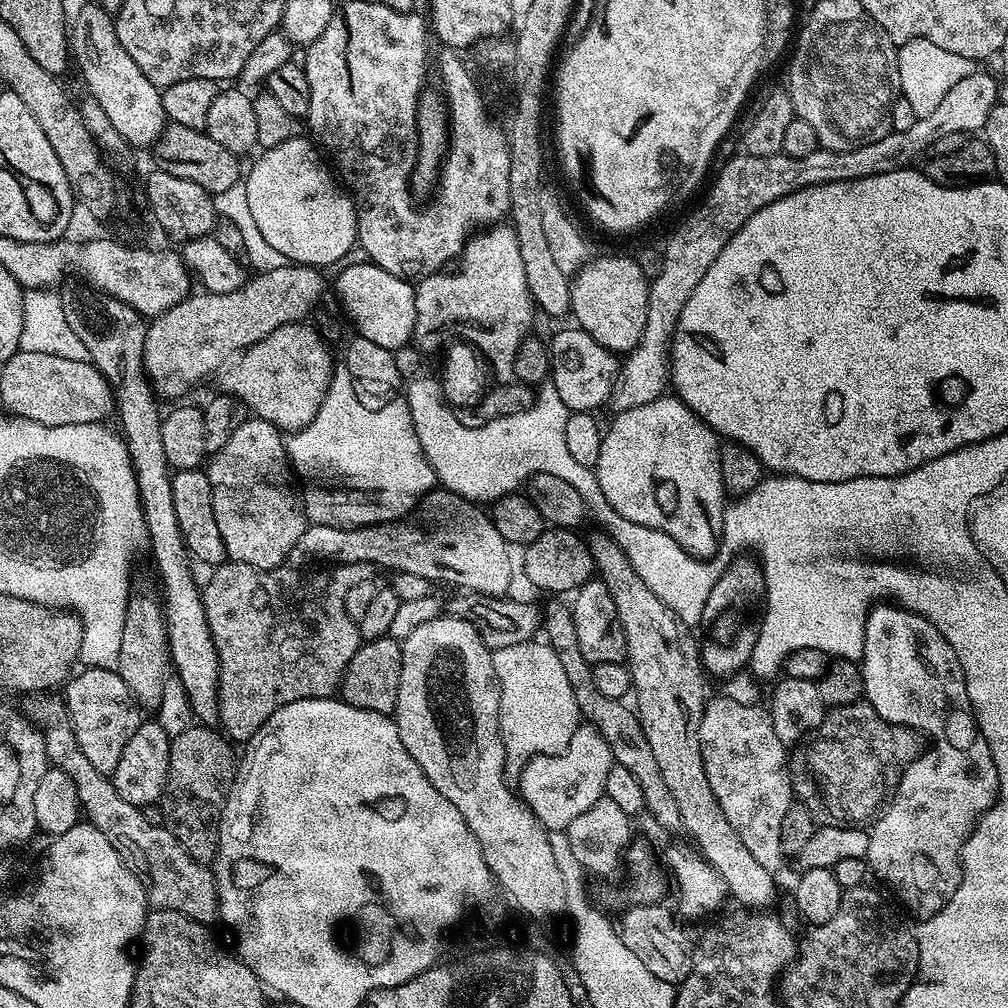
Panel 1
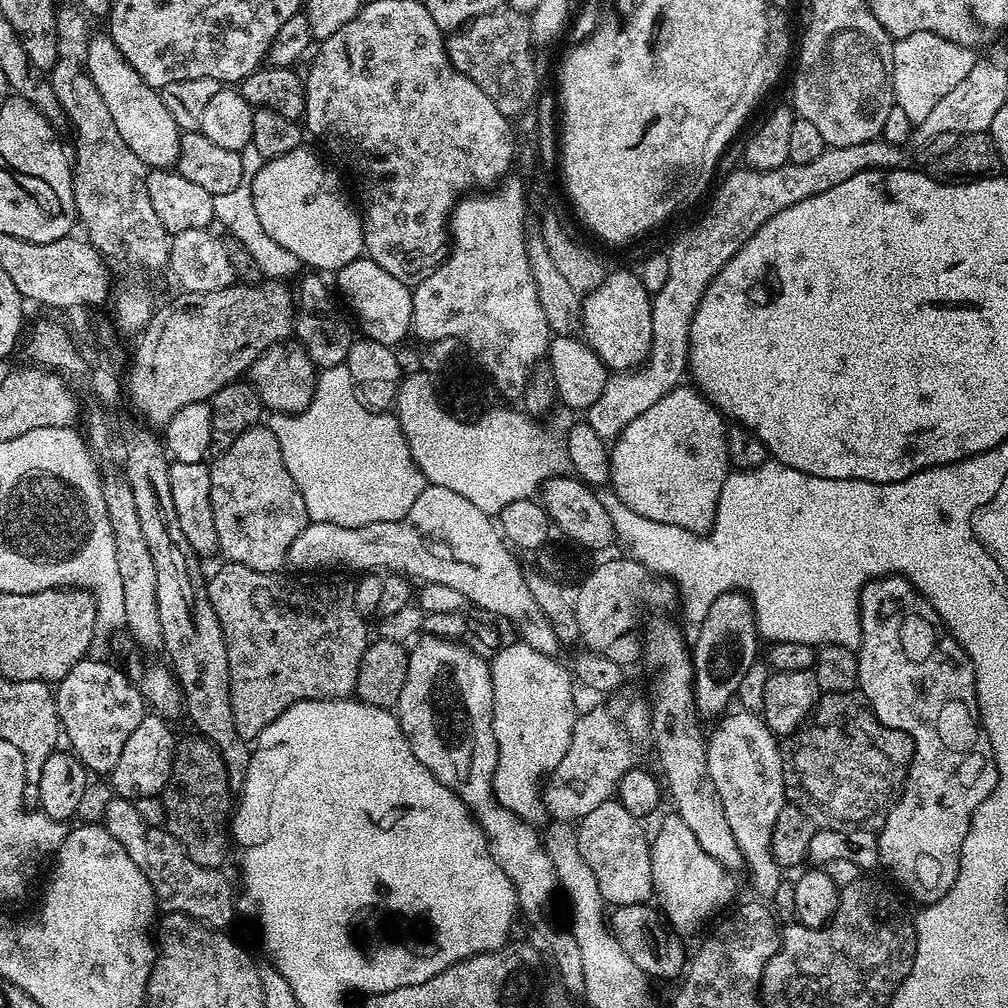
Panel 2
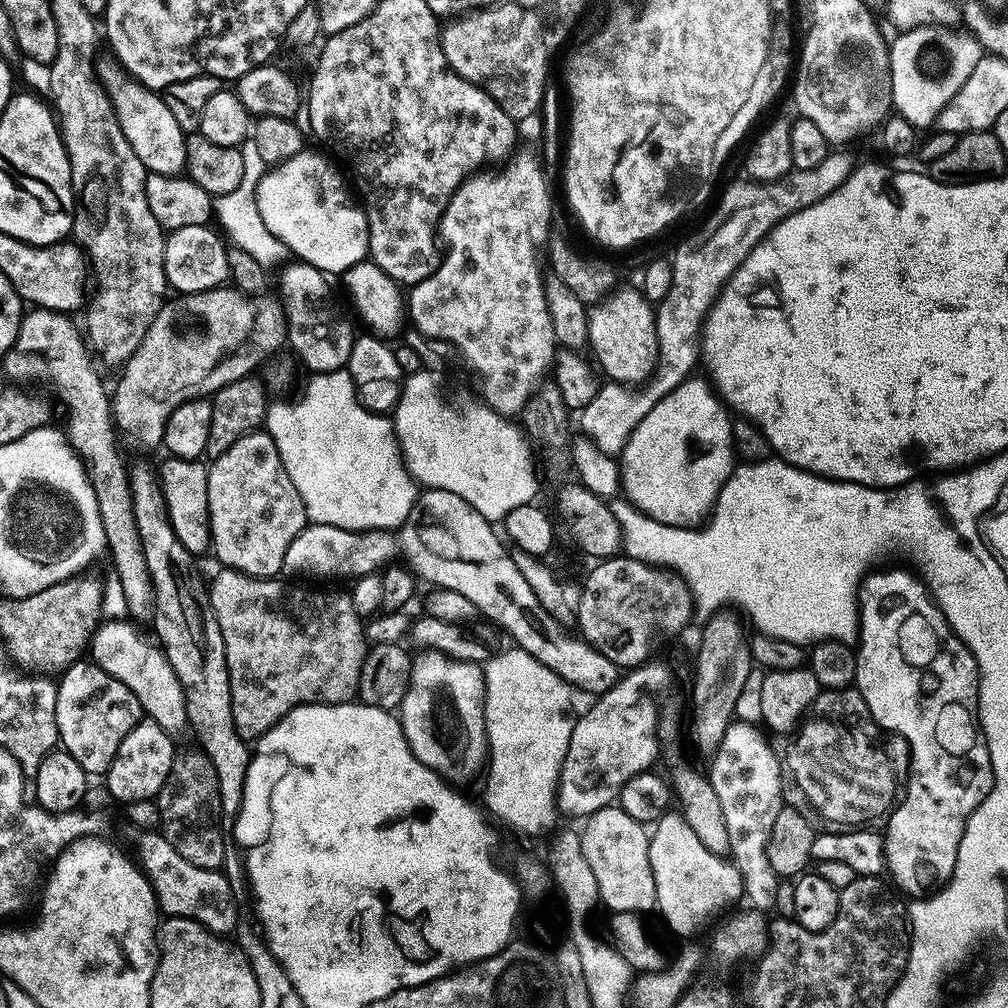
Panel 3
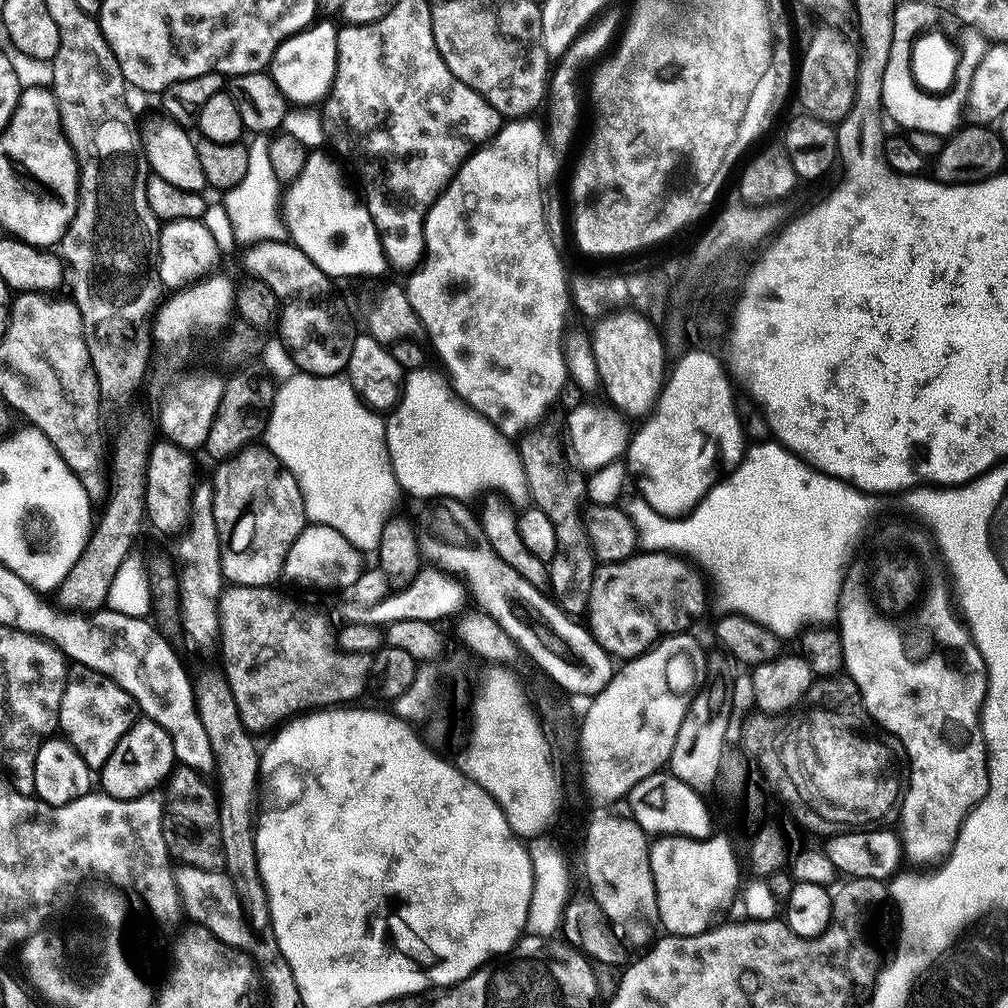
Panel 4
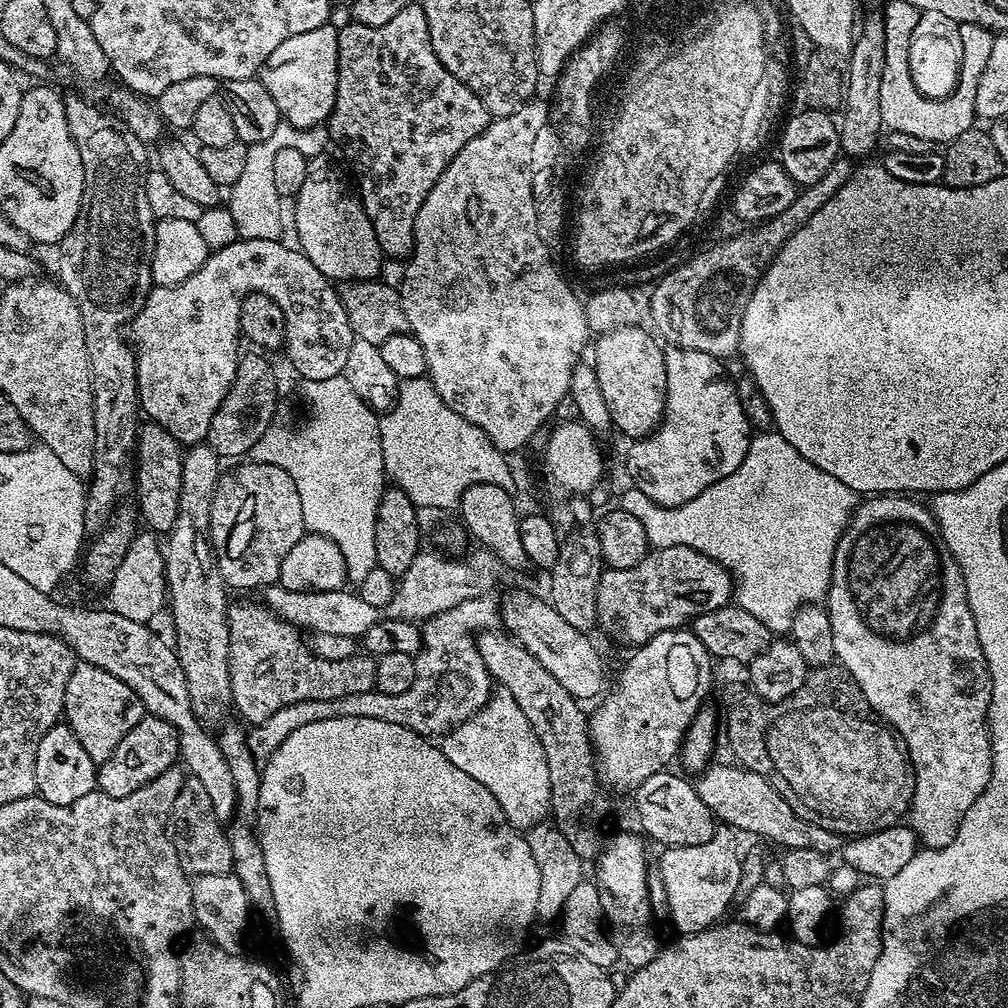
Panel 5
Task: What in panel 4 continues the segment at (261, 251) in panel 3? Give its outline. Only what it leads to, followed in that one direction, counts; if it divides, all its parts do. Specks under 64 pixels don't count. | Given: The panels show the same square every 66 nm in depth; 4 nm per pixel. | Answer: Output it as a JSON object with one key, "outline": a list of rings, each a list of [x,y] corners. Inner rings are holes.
{"outline":[[[248,144],[248,153],[252,156],[252,168],[246,166],[246,178],[238,186],[227,189],[224,196],[224,212],[228,215],[228,224],[232,227],[232,236],[243,246],[266,243],[271,240],[283,241],[287,235],[278,203],[282,196],[282,184],[274,178],[274,170],[268,168],[270,156],[264,156],[265,148]]]}

